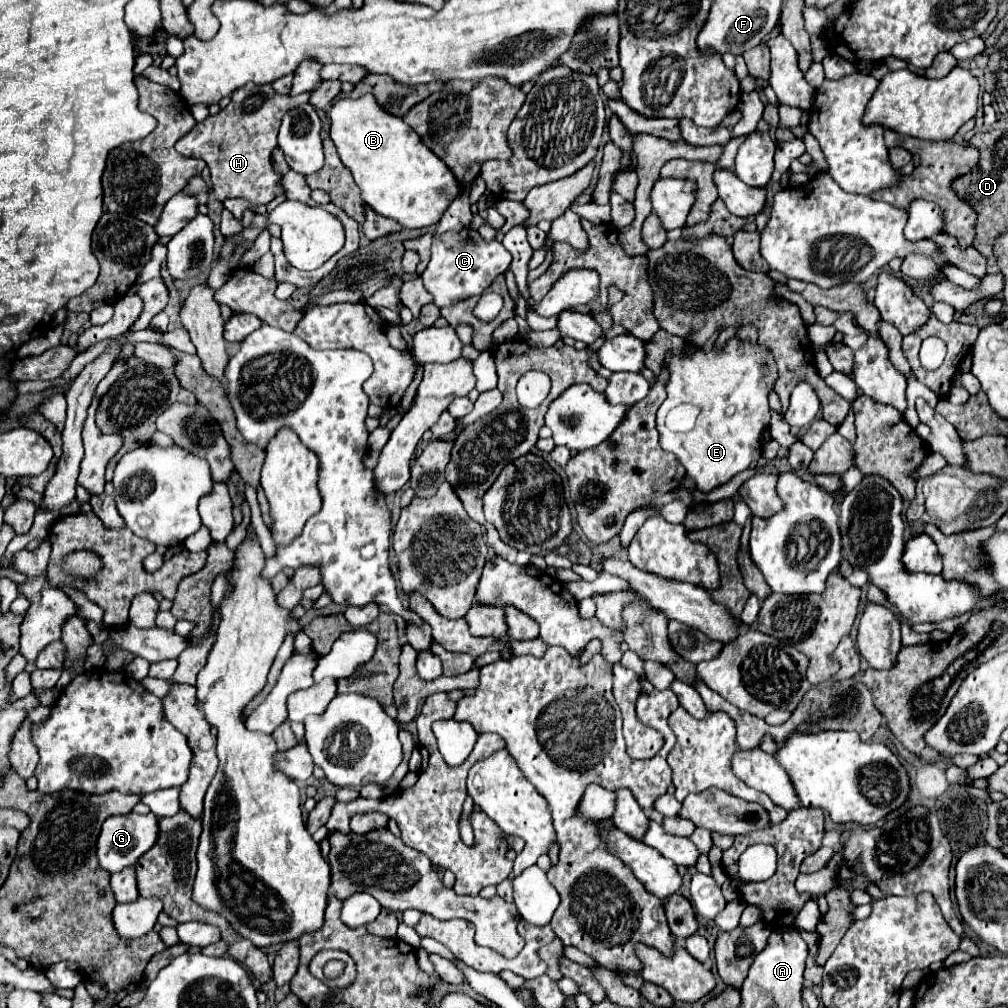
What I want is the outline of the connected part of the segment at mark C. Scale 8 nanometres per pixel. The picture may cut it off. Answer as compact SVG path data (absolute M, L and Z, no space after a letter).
M463 229L459 233L445 233L433 241L431 261L421 277L425 289L433 295L433 303L443 309L473 295L483 295L491 281L501 275L509 267L509 263L511 253L499 241L485 243L477 231Z

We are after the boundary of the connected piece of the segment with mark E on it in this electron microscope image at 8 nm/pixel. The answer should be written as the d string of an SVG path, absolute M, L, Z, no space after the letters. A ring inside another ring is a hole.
M731 339L725 343L725 347L721 349L721 353L703 353L699 347L695 351L693 357L683 357L681 355L667 355L665 359L667 367L669 367L669 381L667 381L667 399L663 401L663 405L657 411L657 429L661 433L661 447L669 453L673 453L683 467L687 469L687 477L695 481L695 487L701 493L709 493L715 487L725 485L729 479L733 479L737 473L749 469L749 465L753 461L757 461L761 457L761 433L763 429L769 425L769 403L767 403L767 395L777 379L777 369L775 363L771 359L771 355L767 353L767 349L761 347L753 347L747 341L739 341L739 339ZM761 365L767 365L767 373L761 371ZM683 403L691 403L695 407L699 407L699 417L693 425L693 429L689 431L673 431L667 427L667 415L671 409L675 409L677 405Z

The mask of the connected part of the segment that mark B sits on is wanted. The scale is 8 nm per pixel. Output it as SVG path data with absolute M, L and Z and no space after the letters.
M371 93L361 95L359 99L335 99L329 105L331 119L331 139L337 147L337 153L345 167L349 167L357 187L361 189L361 197L369 203L379 215L391 217L399 221L403 227L429 227L435 225L451 201L459 195L457 181L449 167L419 139L419 135L403 121L403 117L391 115L383 111Z

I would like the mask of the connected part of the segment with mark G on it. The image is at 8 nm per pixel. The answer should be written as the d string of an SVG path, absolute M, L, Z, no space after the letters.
M127 813L127 815L115 815L105 819L99 839L97 839L97 859L99 867L107 873L117 873L123 871L129 865L135 865L137 859L153 847L157 839L157 817L153 813L149 815L137 815L137 813Z

